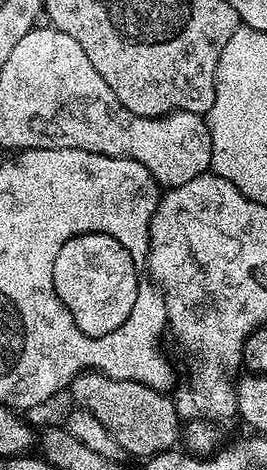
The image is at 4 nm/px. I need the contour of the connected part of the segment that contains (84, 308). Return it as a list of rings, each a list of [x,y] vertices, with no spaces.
[[[104,233],[74,236],[54,257],[54,290],[86,337],[103,338],[124,325],[138,301],[141,279],[136,269],[137,263],[112,236]]]

